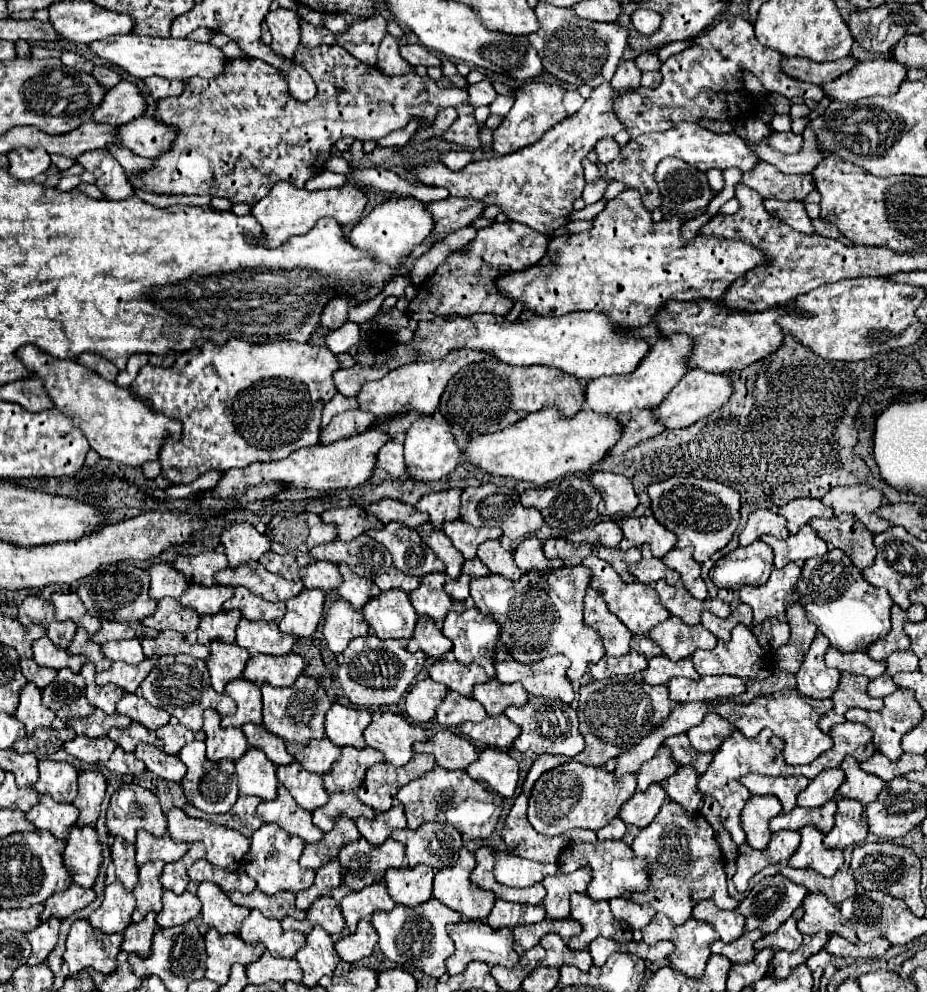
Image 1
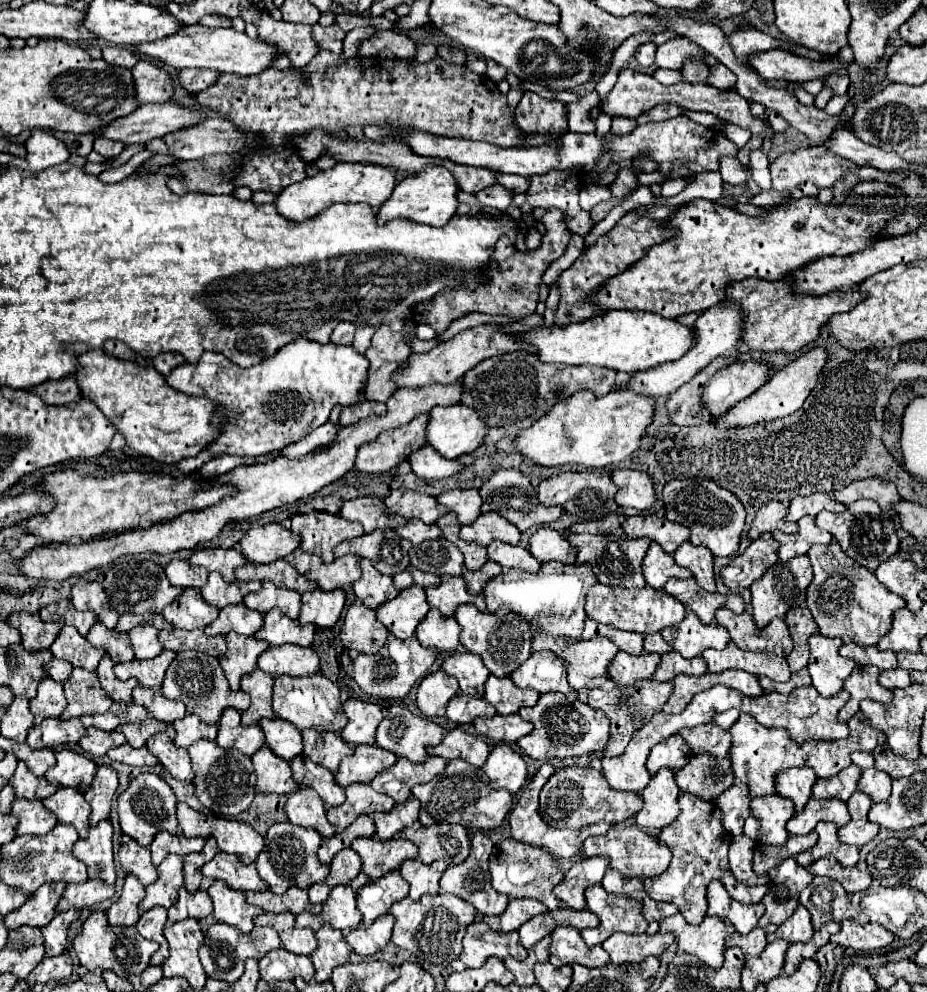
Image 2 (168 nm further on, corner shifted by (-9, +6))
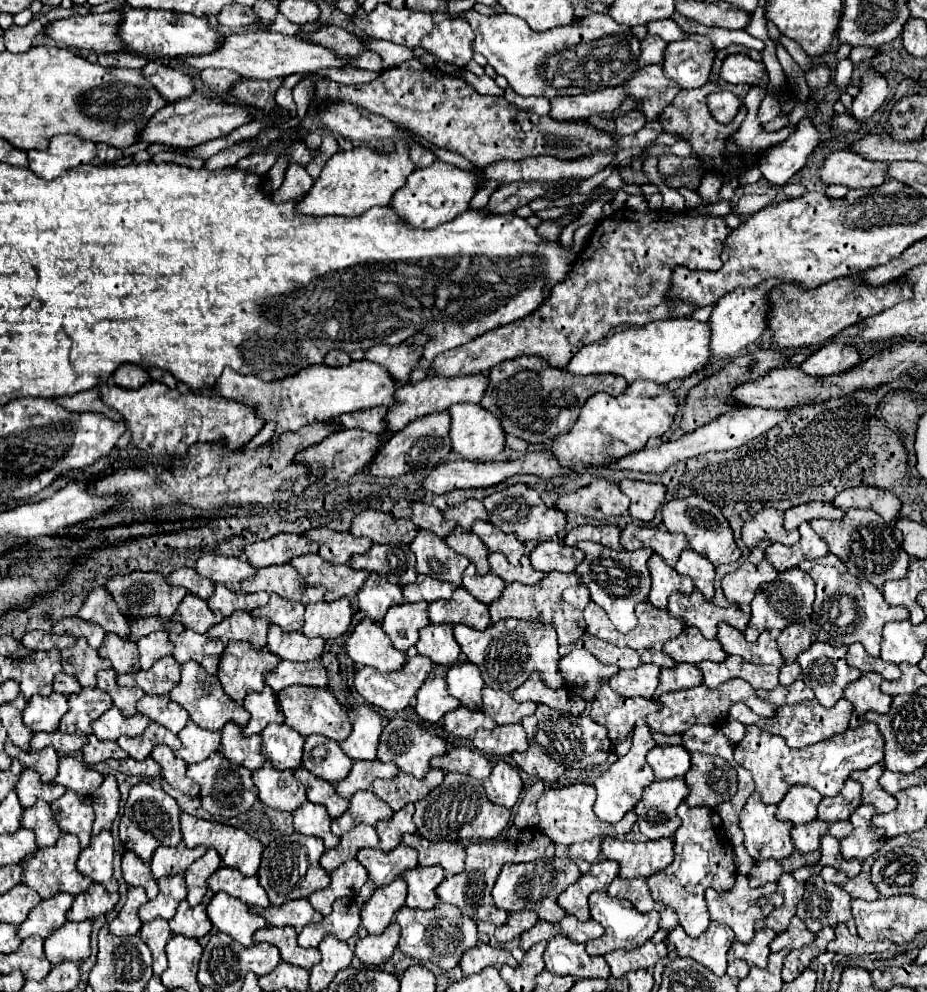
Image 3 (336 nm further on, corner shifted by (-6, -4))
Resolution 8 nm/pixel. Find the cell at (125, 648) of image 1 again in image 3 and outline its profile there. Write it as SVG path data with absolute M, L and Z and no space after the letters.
M152 632L148 636L142 636L138 642L138 652L140 652L140 666L142 670L152 668L152 664L162 658L172 654L172 642L168 640L168 632Z

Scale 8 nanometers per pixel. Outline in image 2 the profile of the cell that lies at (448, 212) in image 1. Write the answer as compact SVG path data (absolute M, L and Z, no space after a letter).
M493 184L493 186L489 186L489 188L485 188L485 190L481 190L481 192L477 194L477 200L479 200L481 204L499 208L501 212L507 210L507 206L511 204L511 198L513 198L513 192L507 190L505 186L501 186L501 184Z

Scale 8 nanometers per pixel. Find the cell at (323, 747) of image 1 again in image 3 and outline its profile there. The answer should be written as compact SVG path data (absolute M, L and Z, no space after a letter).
M314 734L306 738L302 766L326 782L336 784L350 772L352 760L342 752L336 740Z

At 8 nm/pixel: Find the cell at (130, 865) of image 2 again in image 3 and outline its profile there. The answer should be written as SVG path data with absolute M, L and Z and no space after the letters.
M124 852L122 874L124 874L124 882L128 886L142 886L146 890L148 898L156 898L158 886L156 886L156 880L152 878L150 866L146 862L142 862L134 852Z

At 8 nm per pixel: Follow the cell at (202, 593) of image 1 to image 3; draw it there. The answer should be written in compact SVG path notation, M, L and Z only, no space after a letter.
M218 584L214 594L208 598L208 606L214 612L220 612L224 616L234 614L236 610L250 612L258 606L264 606L268 602L266 592L256 592L256 594L244 594L244 592L230 592L226 586Z

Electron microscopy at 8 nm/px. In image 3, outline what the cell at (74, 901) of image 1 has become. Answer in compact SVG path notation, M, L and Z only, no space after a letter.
M94 882L86 892L74 896L72 908L66 912L68 920L92 920L104 912L110 912L118 904L118 894L110 894L102 884Z

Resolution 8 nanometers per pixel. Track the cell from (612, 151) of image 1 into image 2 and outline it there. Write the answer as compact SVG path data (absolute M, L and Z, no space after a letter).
M613 118L611 134L625 136L625 134L629 134L629 132L631 132L635 126L637 126L637 122L635 122L635 120L631 120L631 118Z

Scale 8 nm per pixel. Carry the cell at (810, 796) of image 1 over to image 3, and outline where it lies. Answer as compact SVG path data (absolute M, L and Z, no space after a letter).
M848 778L838 796L822 798L822 802L818 804L818 818L824 822L848 820L850 814L862 804L860 792L862 792L862 786L856 780Z

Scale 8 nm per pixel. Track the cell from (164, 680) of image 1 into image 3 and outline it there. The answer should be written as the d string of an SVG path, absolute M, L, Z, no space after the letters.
M184 662L182 664L180 682L170 690L168 696L170 696L170 700L178 702L182 708L188 710L190 720L194 724L198 724L200 728L206 728L206 730L220 730L226 722L236 722L236 724L244 726L250 720L250 714L244 710L244 706L230 700L224 694L218 678L214 674L206 674L206 670L202 670L196 662Z

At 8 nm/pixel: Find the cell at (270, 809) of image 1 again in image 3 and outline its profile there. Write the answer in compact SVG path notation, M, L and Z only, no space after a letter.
M304 802L298 810L294 810L294 830L304 836L318 836L324 840L326 848L338 846L338 838L330 830L330 816L324 806Z

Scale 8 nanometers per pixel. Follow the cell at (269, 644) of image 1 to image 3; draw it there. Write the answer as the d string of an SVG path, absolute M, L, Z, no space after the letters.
M270 624L266 650L282 660L316 660L324 650L322 638L308 638L302 632L284 632L280 626Z

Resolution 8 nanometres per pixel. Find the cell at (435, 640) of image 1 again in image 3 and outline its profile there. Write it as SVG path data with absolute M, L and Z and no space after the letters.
M430 624L422 628L416 650L420 656L428 656L432 662L444 666L452 666L460 654L450 624Z

